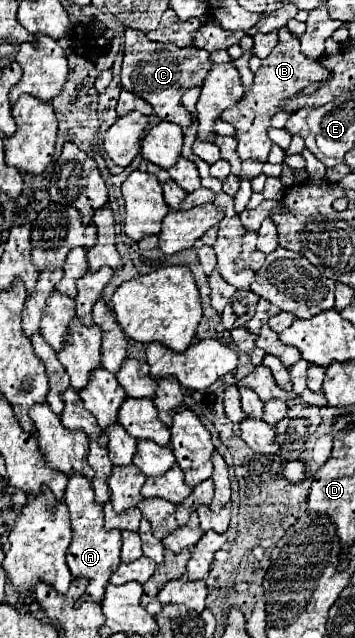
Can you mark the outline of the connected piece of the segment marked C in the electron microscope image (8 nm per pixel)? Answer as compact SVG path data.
M126 30L126 48L124 48L124 62L122 62L122 86L144 98L152 104L154 114L162 120L178 124L182 130L192 124L192 114L182 106L180 98L182 94L192 86L202 86L208 70L212 68L212 62L208 58L208 52L196 48L196 46L164 46L162 42L152 42L146 38L144 32Z

